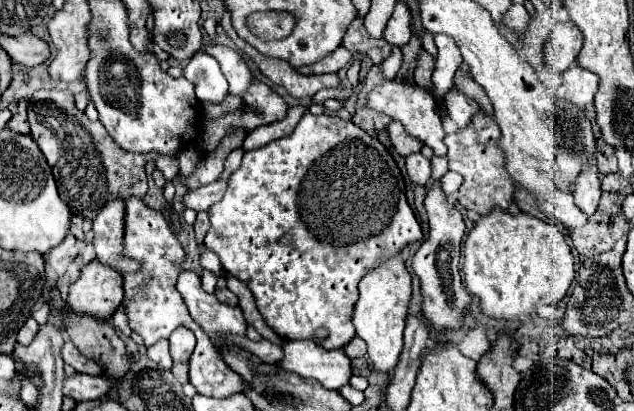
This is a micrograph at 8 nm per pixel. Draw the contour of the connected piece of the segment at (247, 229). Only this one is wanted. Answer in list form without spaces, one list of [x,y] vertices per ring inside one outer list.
[[[304,113],[300,123],[296,125],[296,129],[276,141],[270,141],[264,147],[258,147],[254,151],[244,153],[244,159],[240,163],[240,167],[232,173],[230,181],[228,181],[228,189],[224,193],[224,197],[214,203],[210,209],[210,223],[212,229],[208,231],[204,245],[214,251],[220,257],[220,263],[224,267],[226,273],[234,275],[236,279],[244,281],[248,285],[248,289],[252,291],[254,299],[256,299],[256,307],[260,311],[260,315],[264,317],[264,321],[282,337],[282,339],[314,339],[314,331],[318,331],[320,327],[324,327],[328,331],[328,335],[324,339],[318,339],[316,343],[324,349],[340,349],[344,347],[354,335],[354,325],[350,323],[350,311],[354,309],[354,303],[358,301],[358,283],[364,275],[368,275],[370,271],[374,271],[378,265],[382,265],[384,261],[396,257],[406,245],[420,241],[422,229],[414,217],[414,211],[410,209],[408,201],[406,201],[406,185],[404,185],[404,177],[396,165],[396,161],[392,159],[392,155],[388,153],[388,149],[372,135],[368,135],[364,129],[356,127],[352,121],[346,121],[338,115],[312,115],[312,113]]]

